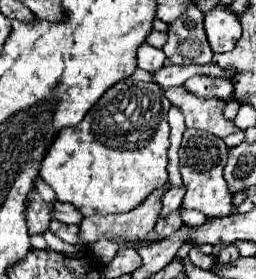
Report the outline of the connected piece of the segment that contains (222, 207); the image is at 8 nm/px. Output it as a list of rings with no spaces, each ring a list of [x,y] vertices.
[[[188,128],[182,138],[180,146],[180,174],[186,184],[186,194],[182,200],[182,208],[200,210],[208,216],[228,216],[232,214],[232,194],[228,190],[228,184],[224,182],[224,166],[228,158],[228,146],[222,138],[216,138],[214,134],[206,134],[202,130]]]

